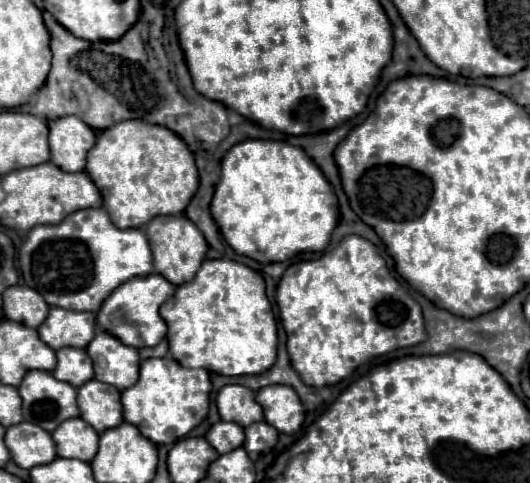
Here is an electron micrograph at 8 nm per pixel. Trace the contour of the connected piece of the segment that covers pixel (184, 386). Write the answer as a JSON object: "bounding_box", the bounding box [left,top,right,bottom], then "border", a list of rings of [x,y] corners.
{"bounding_box":[122,356,210,444],"border":[[[170,356],[148,358],[140,366],[138,382],[122,392],[122,416],[154,444],[174,444],[206,418],[210,388],[208,370],[184,368]]]}

